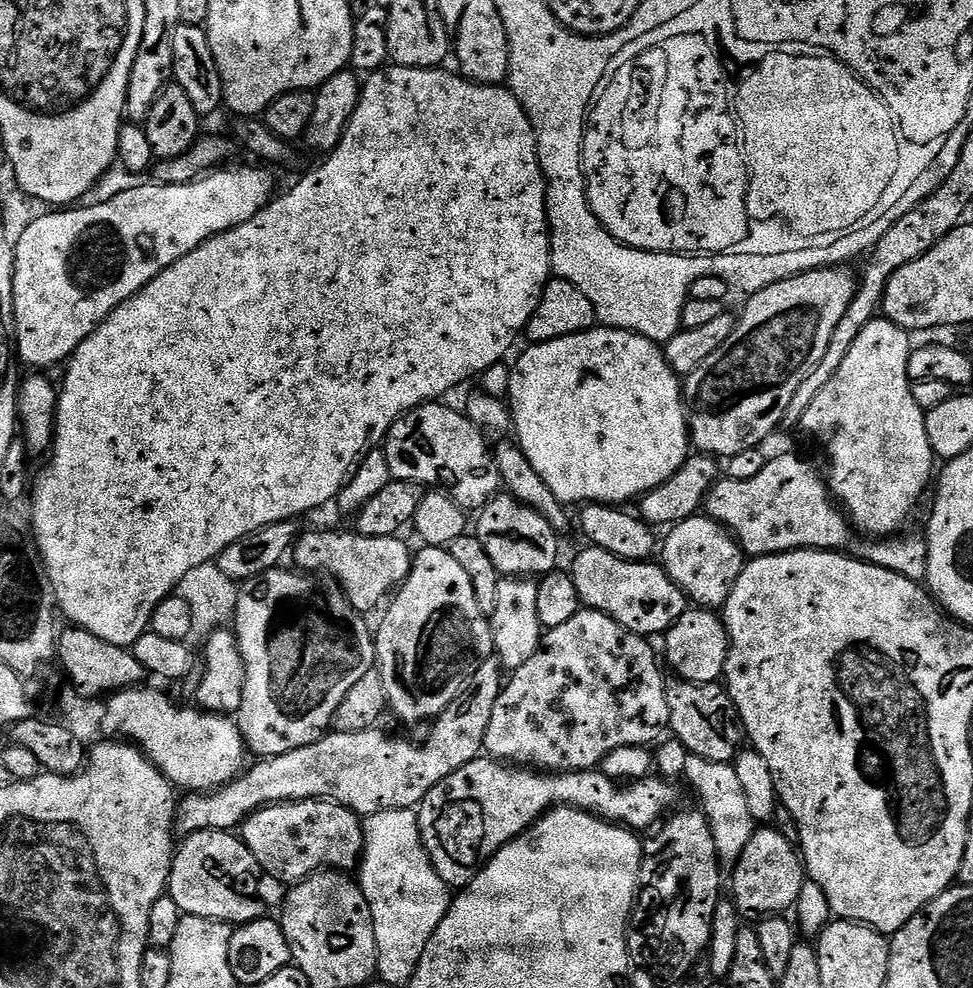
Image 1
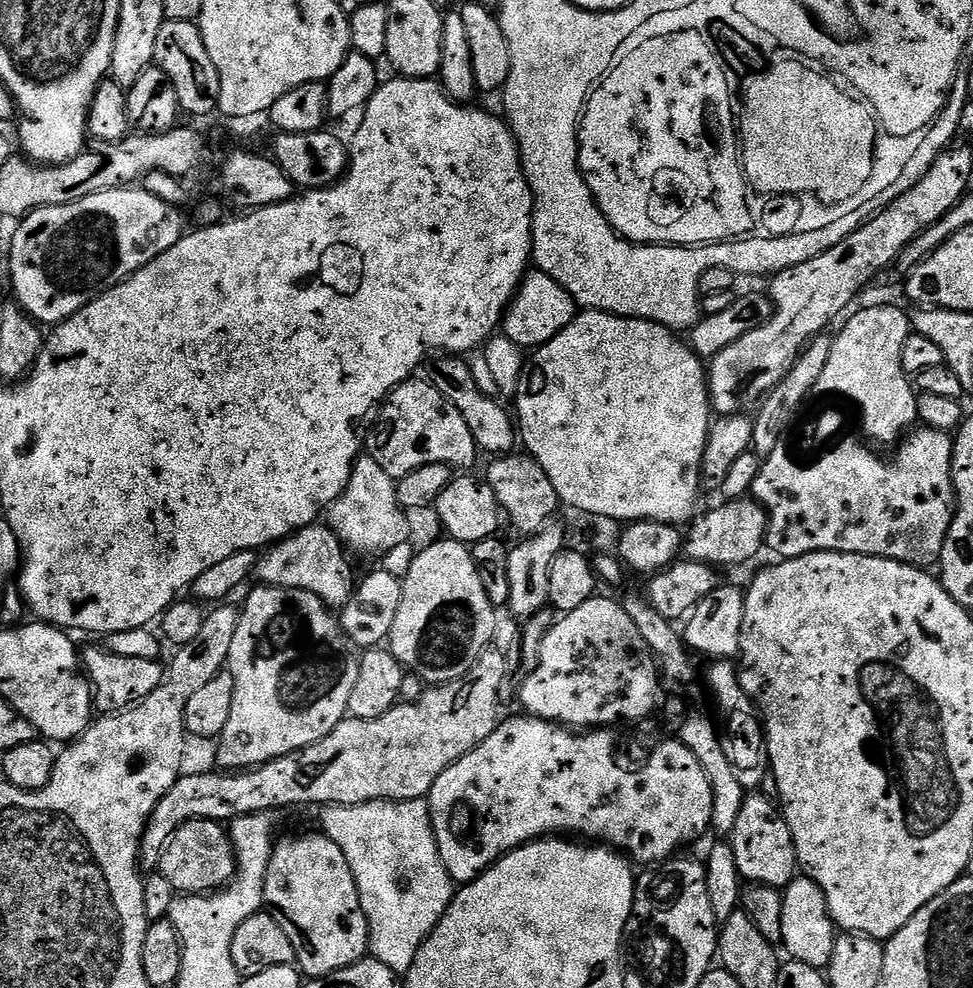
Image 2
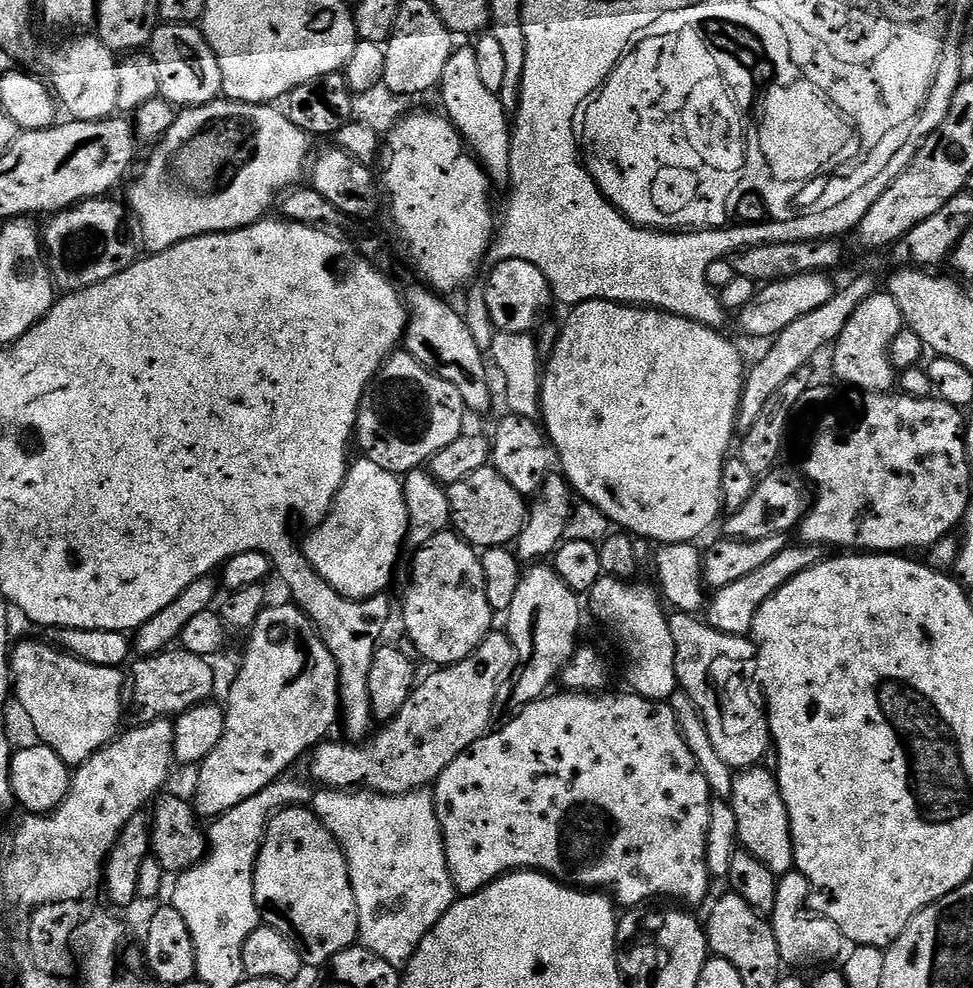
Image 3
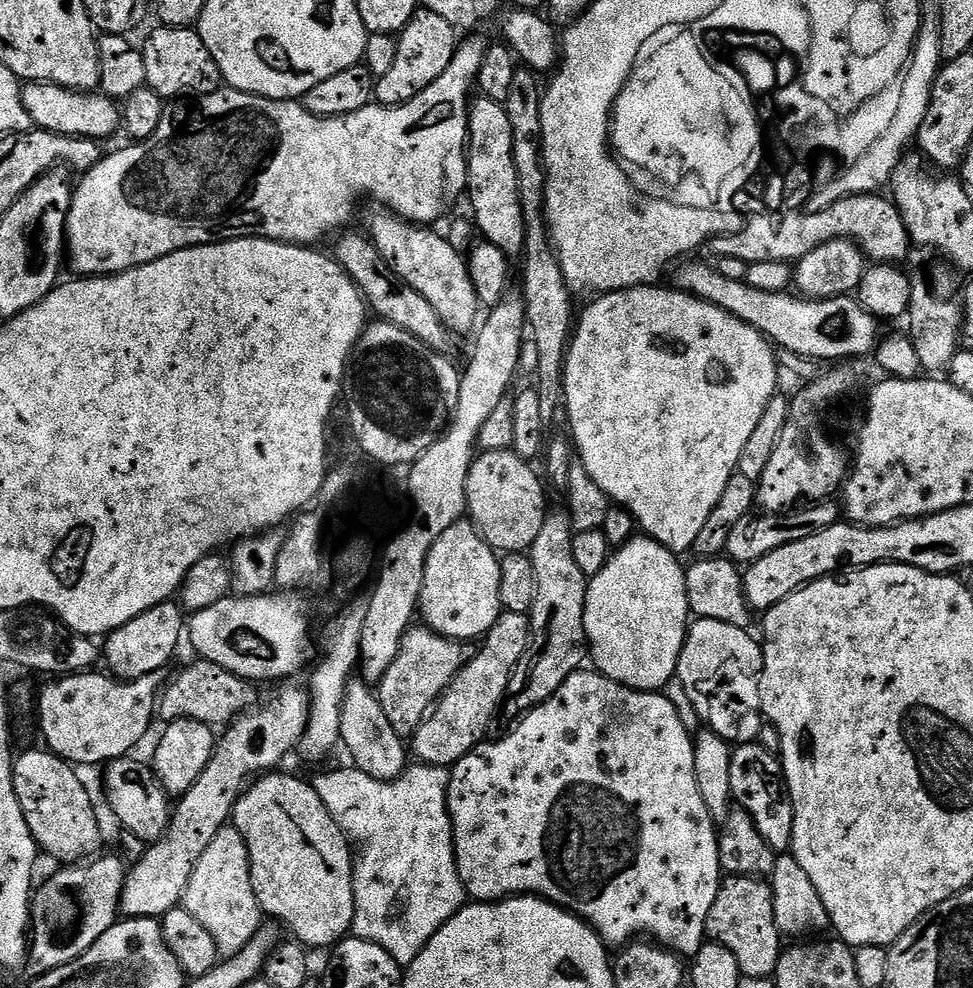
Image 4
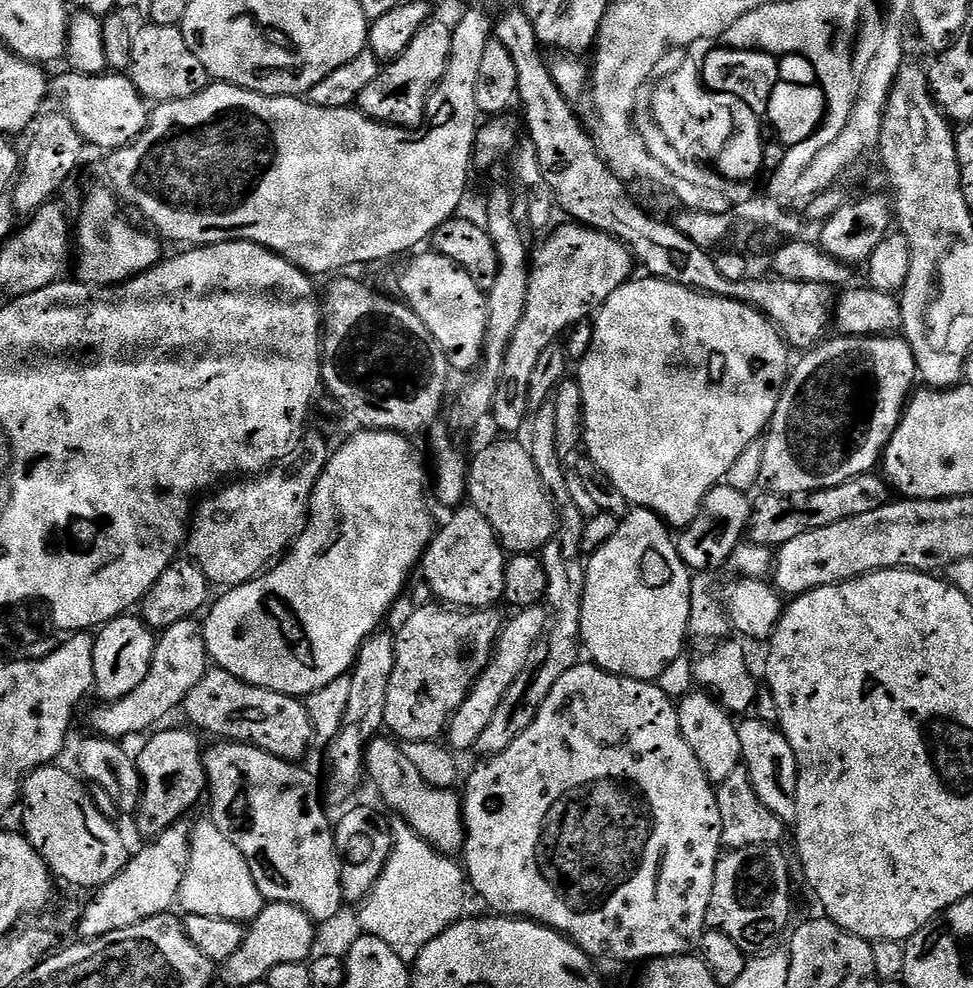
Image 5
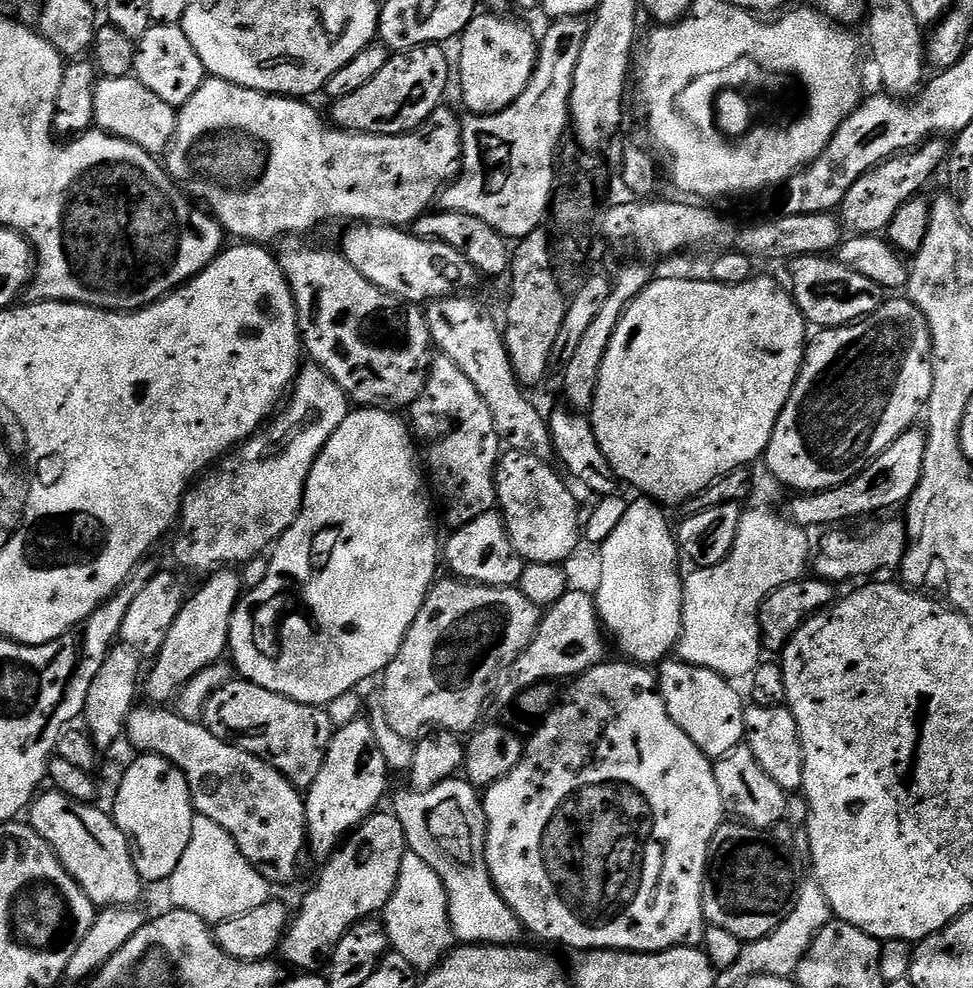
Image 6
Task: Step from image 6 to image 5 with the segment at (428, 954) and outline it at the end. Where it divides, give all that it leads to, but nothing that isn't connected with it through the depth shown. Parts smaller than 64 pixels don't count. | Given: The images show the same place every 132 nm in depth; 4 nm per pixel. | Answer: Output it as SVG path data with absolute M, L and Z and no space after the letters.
M407 826L392 828L392 853L378 878L378 882L372 888L368 899L359 905L358 915L363 931L374 938L382 938L398 958L415 962L418 954L438 934L442 934L450 925L465 915L464 912L464 888L466 892L466 873L459 863L456 864L451 855L439 852L432 848L423 838Z

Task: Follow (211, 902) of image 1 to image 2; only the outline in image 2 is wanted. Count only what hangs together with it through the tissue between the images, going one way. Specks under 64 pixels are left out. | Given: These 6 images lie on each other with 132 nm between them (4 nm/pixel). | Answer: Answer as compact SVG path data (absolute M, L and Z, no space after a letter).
M214 820L186 822L172 835L172 841L168 843L160 859L158 872L180 894L207 894L225 888L236 876L236 855L232 849L232 837L223 823Z

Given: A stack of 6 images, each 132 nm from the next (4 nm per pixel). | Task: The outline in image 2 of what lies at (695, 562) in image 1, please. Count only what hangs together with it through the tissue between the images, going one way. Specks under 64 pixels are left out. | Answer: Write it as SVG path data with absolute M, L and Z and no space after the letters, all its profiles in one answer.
M755 498L720 502L717 508L708 513L697 515L687 529L683 551L687 559L711 564L717 570L736 568L739 564L748 564L760 548L765 547L768 539L768 514Z

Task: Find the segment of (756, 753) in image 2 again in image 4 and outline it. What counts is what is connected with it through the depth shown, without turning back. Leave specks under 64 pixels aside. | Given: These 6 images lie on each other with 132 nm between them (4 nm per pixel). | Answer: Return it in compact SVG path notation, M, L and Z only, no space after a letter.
M693 619L687 627L685 644L677 662L675 679L682 682L694 710L700 716L701 725L707 731L718 734L730 746L753 743L760 728L766 723L760 711L760 675L764 669L764 649L761 641L751 636L748 628L730 626L726 622Z

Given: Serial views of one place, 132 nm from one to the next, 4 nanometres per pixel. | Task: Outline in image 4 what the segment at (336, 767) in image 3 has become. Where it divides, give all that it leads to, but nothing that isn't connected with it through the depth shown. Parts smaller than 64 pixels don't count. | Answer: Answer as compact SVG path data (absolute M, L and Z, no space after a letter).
M501 611L494 626L490 626L487 636L483 637L479 645L481 648L465 659L450 686L440 695L432 711L425 716L410 738L411 755L419 763L451 769L453 764L473 752L487 737L484 735L492 720L494 724L497 719L513 672L529 655L534 631L531 622L533 623L525 613Z

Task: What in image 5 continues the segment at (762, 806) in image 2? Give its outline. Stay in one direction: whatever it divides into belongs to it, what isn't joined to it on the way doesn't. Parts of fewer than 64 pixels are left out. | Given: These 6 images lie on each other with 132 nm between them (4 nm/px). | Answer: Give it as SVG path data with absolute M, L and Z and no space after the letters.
M755 718L743 720L738 724L738 742L742 742L742 766L748 771L758 798L770 806L770 814L784 821L785 825L795 825L798 814L798 762L794 758L794 750L776 724L767 724Z

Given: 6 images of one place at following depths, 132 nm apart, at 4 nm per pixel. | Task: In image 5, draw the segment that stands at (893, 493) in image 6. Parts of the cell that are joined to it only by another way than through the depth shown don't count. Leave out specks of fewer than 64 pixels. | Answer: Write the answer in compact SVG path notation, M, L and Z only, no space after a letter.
M869 474L801 496L764 494L760 501L757 499L752 505L746 536L753 544L775 550L781 544L790 542L790 538L806 534L806 530L822 530L822 526L834 526L834 522L846 522L850 518L858 518L858 514L870 514L870 510L878 510L883 504L889 503L888 492L890 485L883 475Z

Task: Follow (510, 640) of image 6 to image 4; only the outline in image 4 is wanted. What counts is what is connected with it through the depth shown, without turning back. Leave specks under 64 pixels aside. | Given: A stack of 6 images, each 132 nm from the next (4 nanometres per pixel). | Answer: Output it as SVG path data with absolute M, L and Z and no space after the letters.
M413 626L402 638L402 646L398 650L398 658L394 658L394 666L386 670L378 685L378 695L382 710L386 710L386 718L390 718L390 726L394 726L394 734L411 738L425 716L432 711L450 682L458 674L466 659L465 645L439 636L427 626Z

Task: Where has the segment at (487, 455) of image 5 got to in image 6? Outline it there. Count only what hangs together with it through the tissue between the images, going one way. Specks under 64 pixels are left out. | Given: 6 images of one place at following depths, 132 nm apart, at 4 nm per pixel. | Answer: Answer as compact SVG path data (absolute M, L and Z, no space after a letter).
M511 450L505 451L496 464L498 511L504 518L514 550L529 564L563 565L582 539L580 504L568 489L569 481L552 466L549 461L534 458L534 454Z

